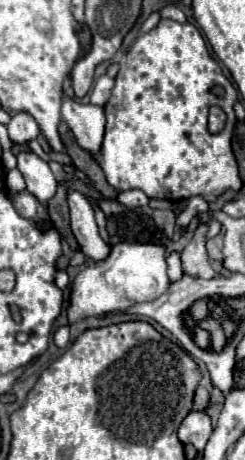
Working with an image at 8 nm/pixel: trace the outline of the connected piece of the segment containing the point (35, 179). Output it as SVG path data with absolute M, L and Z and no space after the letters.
M20 152L16 158L18 158L18 170L26 180L28 192L32 192L40 202L48 202L58 186L48 162L36 156L34 152Z

